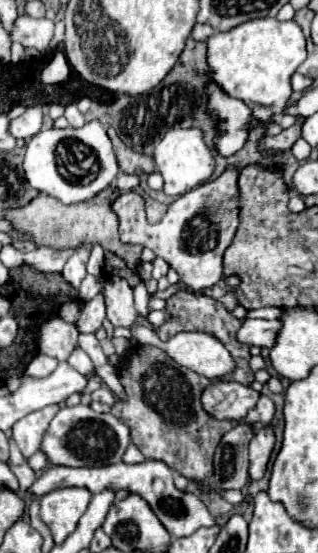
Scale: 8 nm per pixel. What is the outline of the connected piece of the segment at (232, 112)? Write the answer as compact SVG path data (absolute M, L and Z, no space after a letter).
M209 80L209 112L219 118L221 132L215 140L219 154L235 154L247 140L247 128L253 122L251 110L243 102L229 98L215 82Z

